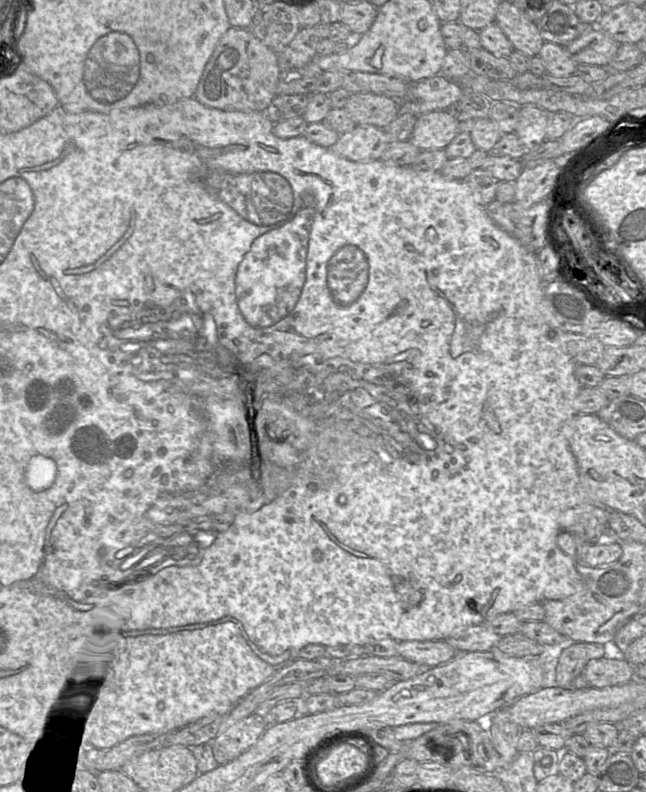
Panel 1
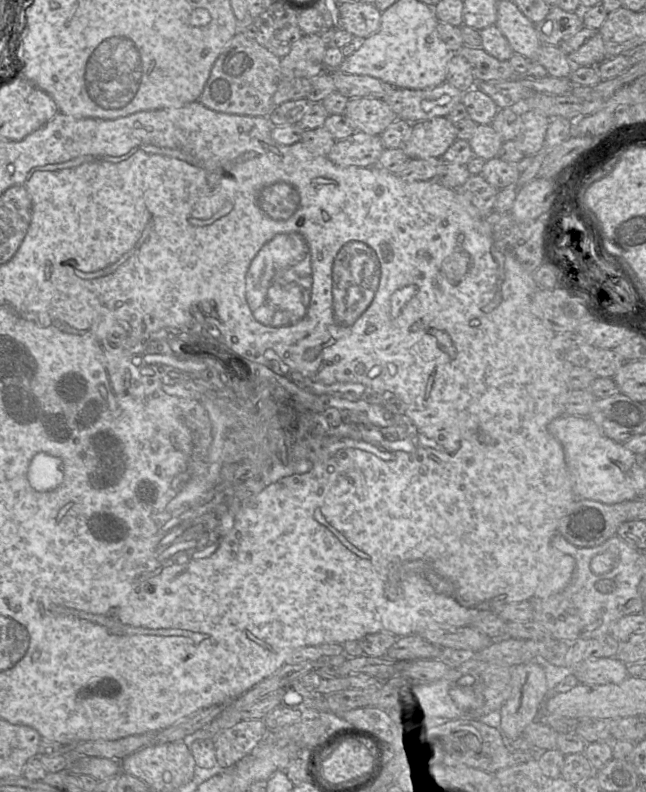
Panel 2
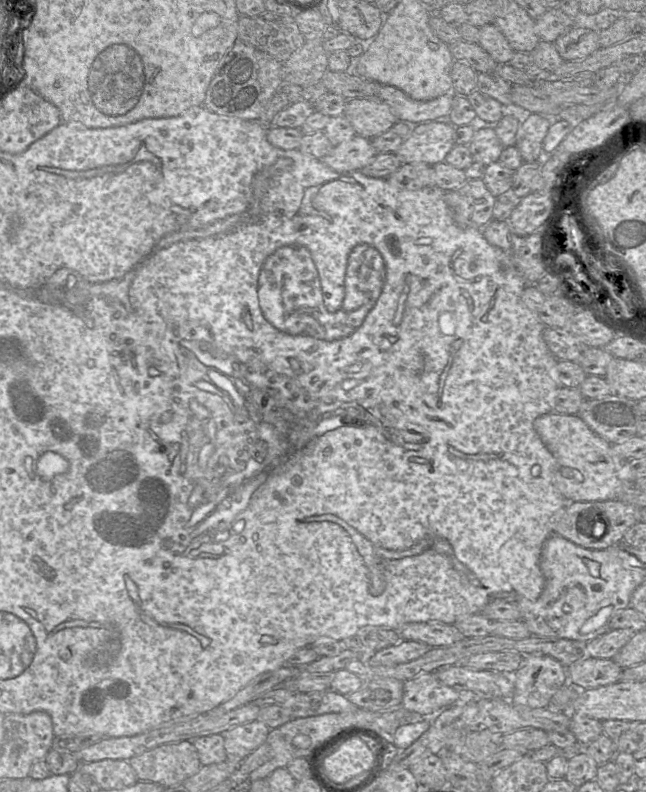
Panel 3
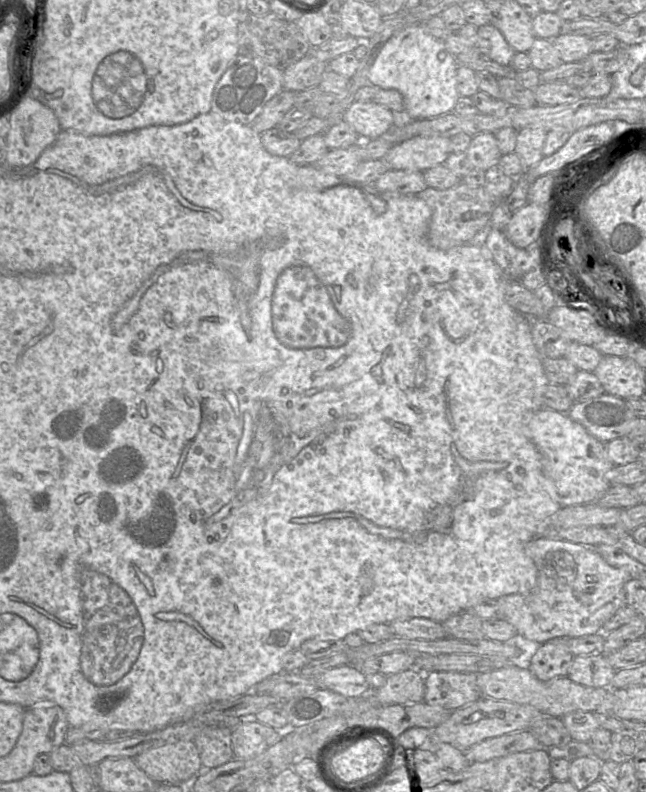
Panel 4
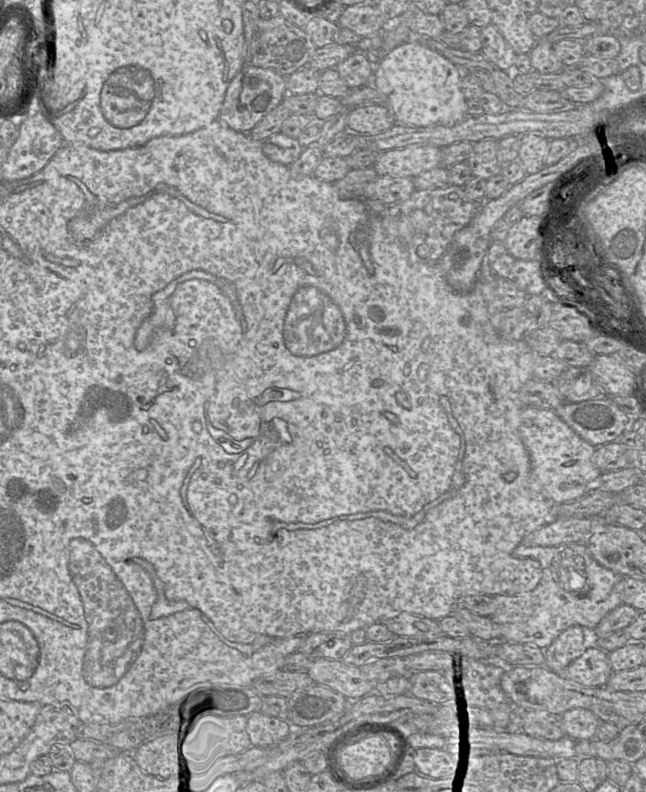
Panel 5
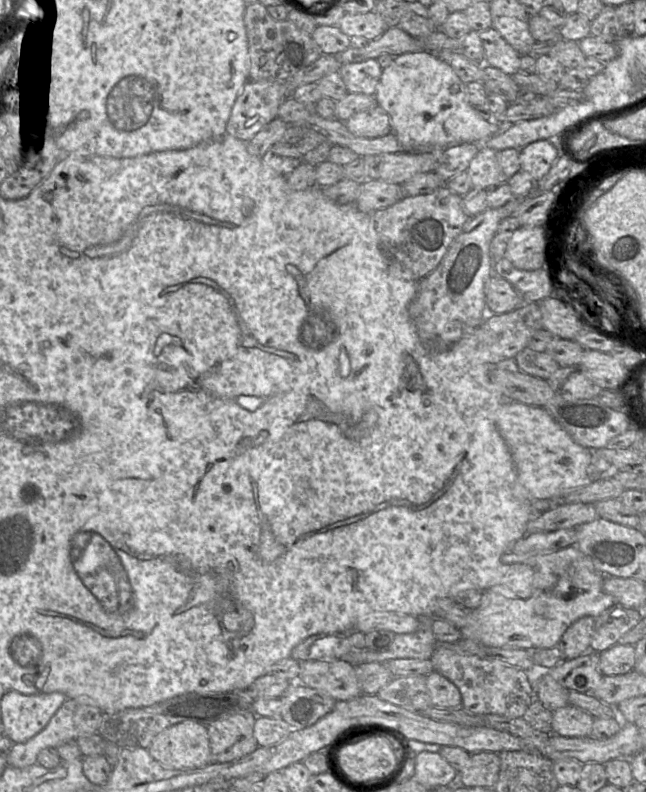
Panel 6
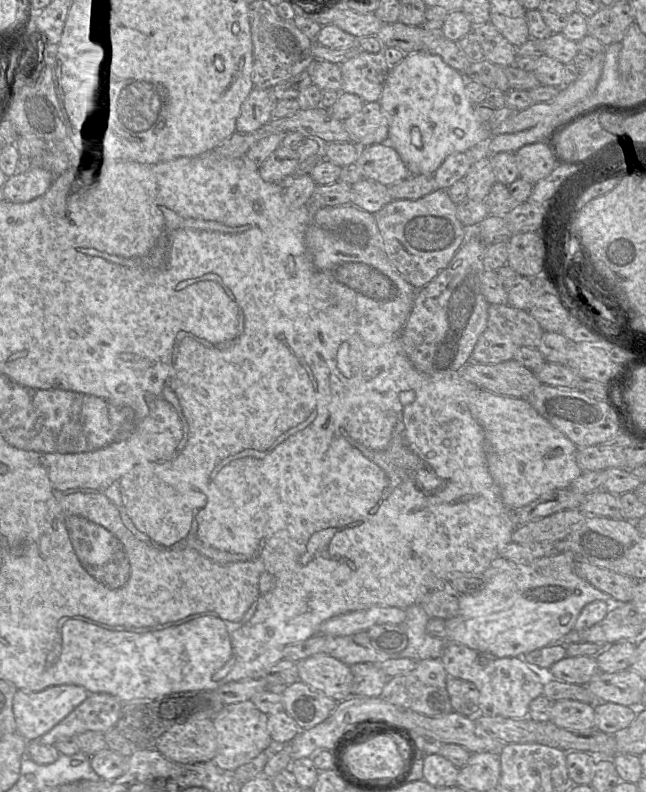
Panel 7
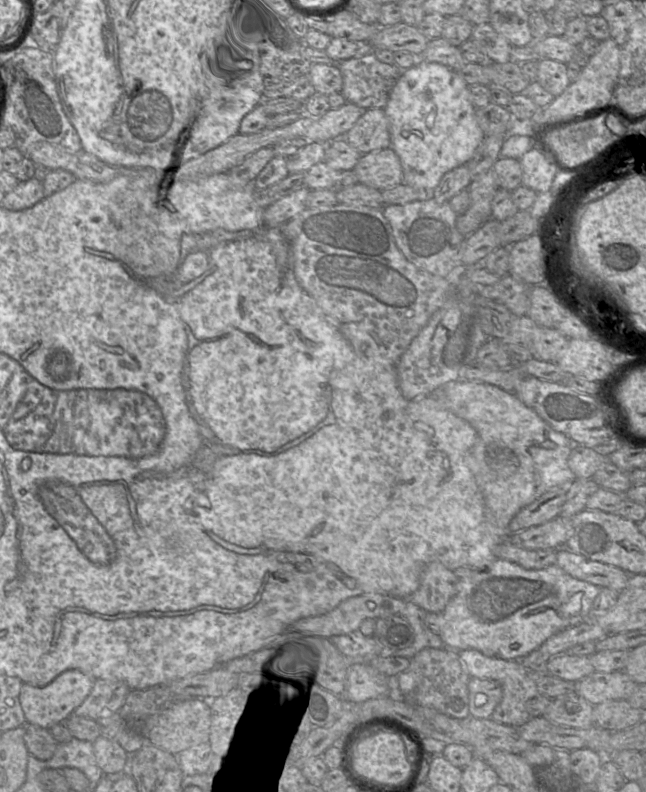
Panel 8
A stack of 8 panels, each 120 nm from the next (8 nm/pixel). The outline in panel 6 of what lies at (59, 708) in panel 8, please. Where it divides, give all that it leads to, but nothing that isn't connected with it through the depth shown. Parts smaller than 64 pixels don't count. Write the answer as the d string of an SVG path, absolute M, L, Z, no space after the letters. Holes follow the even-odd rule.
M7 691L1 700L1 719L13 744L24 743L38 734L67 700L60 692L22 694Z

